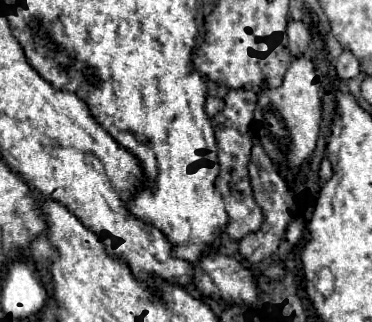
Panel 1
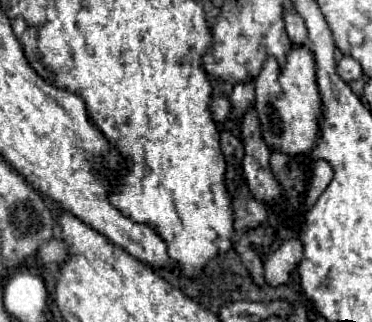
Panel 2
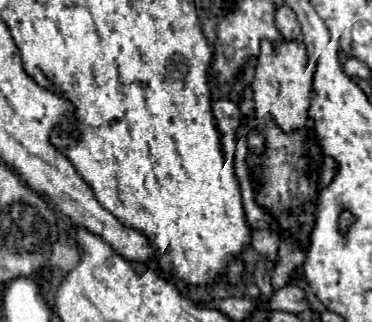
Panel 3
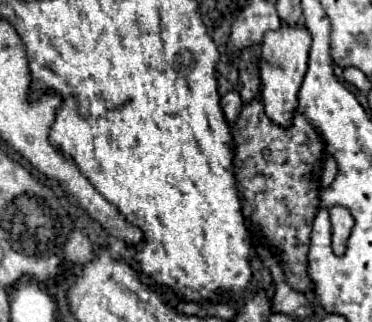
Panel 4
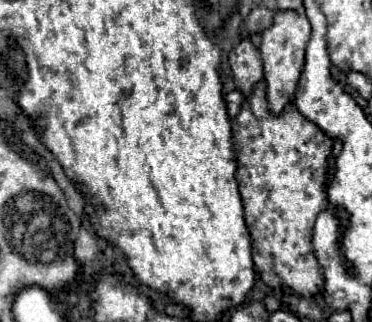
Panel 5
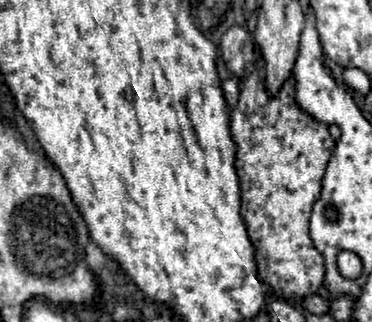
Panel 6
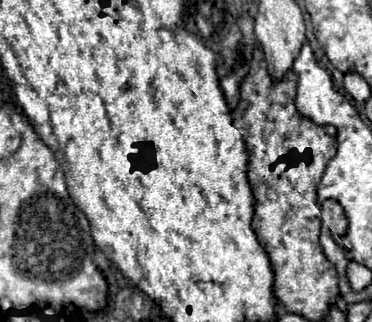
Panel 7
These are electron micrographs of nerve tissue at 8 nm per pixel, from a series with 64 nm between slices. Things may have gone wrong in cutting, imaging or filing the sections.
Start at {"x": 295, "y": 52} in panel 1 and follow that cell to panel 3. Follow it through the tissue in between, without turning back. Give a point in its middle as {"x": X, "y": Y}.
{"x": 286, "y": 19}

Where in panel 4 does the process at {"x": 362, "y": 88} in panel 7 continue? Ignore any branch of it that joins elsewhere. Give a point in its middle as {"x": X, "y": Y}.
{"x": 353, "y": 75}

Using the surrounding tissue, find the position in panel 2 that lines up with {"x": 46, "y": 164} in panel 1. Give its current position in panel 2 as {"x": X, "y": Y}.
{"x": 46, "y": 164}

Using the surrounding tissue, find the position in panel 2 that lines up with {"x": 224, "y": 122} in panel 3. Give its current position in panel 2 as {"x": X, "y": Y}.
{"x": 229, "y": 117}

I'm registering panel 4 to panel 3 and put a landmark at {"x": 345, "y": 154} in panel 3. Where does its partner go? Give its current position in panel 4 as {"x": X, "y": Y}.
{"x": 340, "y": 159}

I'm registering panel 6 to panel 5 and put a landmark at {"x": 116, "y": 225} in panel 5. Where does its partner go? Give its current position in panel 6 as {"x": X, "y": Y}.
{"x": 120, "y": 233}

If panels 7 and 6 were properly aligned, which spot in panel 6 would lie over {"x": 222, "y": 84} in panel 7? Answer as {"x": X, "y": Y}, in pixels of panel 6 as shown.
{"x": 223, "y": 81}

